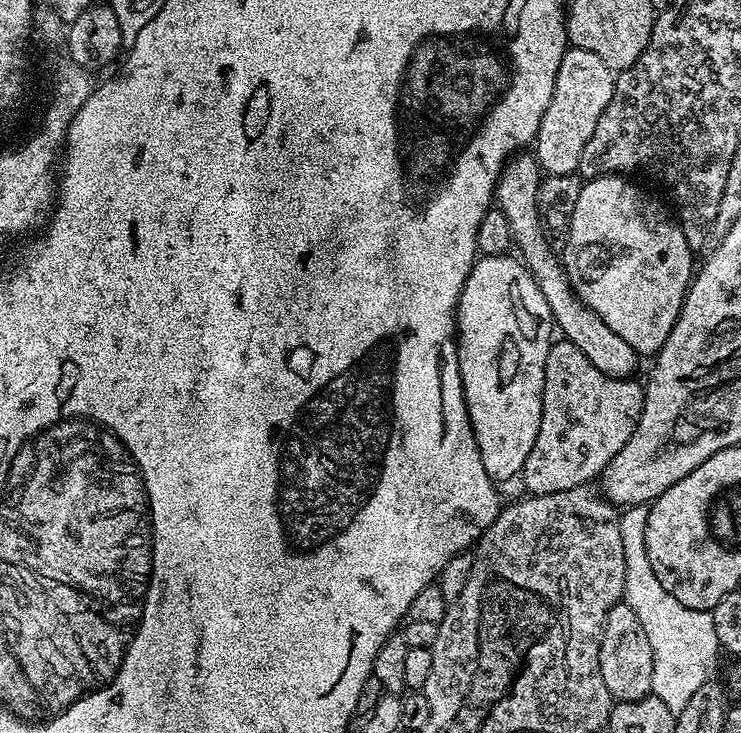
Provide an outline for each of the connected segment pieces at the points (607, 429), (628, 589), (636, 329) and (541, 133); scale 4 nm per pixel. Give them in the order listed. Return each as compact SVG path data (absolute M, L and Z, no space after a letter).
M557 339L546 354L546 378L542 390L542 422L538 426L538 438L534 438L534 447L526 458L519 479L524 480L527 491L534 496L554 494L562 490L587 485L601 475L604 467L622 450L638 426L638 418L644 409L644 384L636 378L619 380L602 374L578 346L568 340Z
M643 538L629 539L626 551L628 569L623 603L638 614L638 622L642 622L642 630L646 630L646 639L650 642L654 658L651 695L662 698L672 712L679 714L686 702L690 702L694 690L713 679L716 655L722 652L718 634L714 634L714 618L711 612L682 606L674 594L662 590L662 582L658 582L658 574L654 574L654 566L650 566Z
M627 175L593 176L585 179L580 185L578 202L574 202L574 214L568 227L568 235L563 241L563 244L565 244L564 252L562 248L562 263L573 292L576 293L577 298L581 300L586 307L594 310L594 314L598 314L598 318L602 318L602 322L606 326L610 326L610 330L614 330L614 334L618 334L618 338L625 340L625 342L636 351L637 357L640 358L644 358L644 356L648 356L648 358L655 357L656 353L662 350L666 338L670 338L670 330L674 330L674 322L678 322L678 314L682 310L684 299L688 293L688 286L692 283L694 275L694 264L692 268L694 249L686 242L686 234L674 219L673 213L669 211L669 209L668 212L650 193L643 192L643 190L632 181L632 178L629 178Z
M571 46L565 48L564 57L558 66L554 92L546 112L542 114L534 141L536 161L547 175L570 174L579 169L582 150L586 142L590 142L590 134L594 134L594 126L598 126L602 110L610 106L615 85L616 76L610 66L598 58L598 54Z

